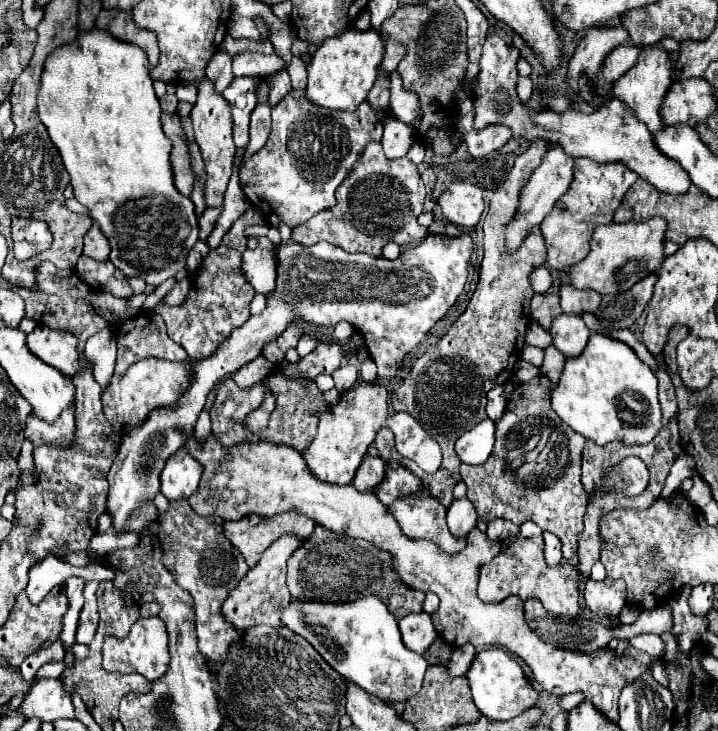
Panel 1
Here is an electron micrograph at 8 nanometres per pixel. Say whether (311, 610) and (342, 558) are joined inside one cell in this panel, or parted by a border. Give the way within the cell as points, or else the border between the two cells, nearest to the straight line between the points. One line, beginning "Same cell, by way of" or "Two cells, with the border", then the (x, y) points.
Two cells, with the border (291, 598), (347, 603), (362, 597), (375, 595), (386, 604), (390, 613), (397, 620)

